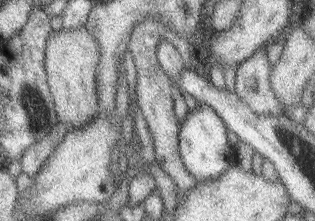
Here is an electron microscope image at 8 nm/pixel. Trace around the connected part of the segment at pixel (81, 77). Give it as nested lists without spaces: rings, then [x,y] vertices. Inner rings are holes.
[[[82,26],[77,30],[52,31],[44,46],[44,73],[56,124],[77,129],[97,115],[96,70],[99,60],[97,43]]]

